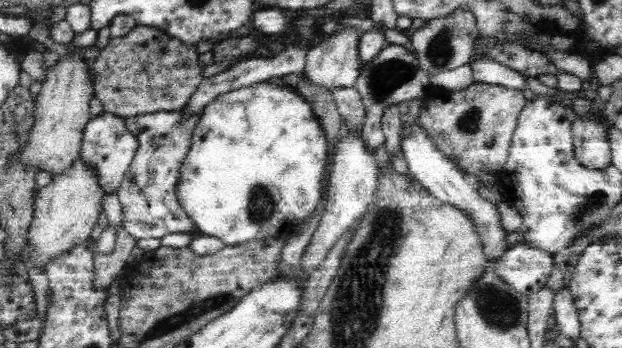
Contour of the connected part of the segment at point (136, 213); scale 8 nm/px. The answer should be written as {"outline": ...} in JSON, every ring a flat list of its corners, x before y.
{"outline":[[186,105,180,110,123,118,128,132,139,140,139,147,136,148,136,154,116,193,123,210,122,228,136,241,150,238,161,240,162,237,174,233,197,234,192,219,180,206,176,185,180,180,182,161,189,151,190,137,205,106,196,114,187,114,183,112]]}

